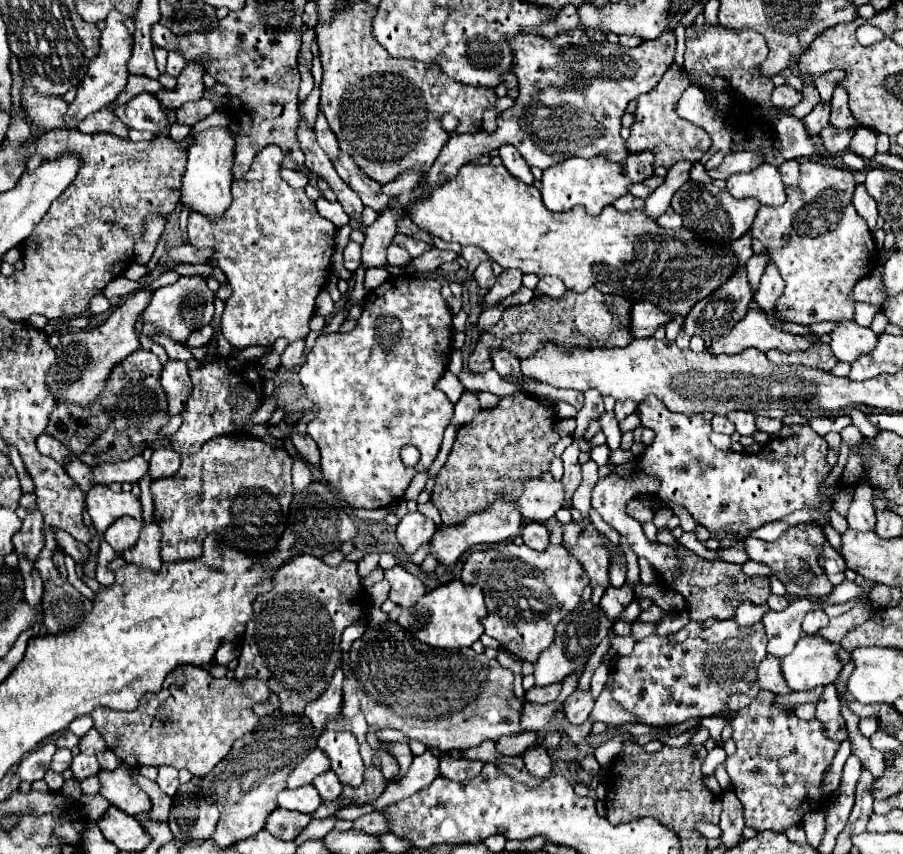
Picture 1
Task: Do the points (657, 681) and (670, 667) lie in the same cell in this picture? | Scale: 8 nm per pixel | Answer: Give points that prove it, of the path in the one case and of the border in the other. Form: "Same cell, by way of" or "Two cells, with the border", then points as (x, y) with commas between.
Same cell, by way of (664, 675)

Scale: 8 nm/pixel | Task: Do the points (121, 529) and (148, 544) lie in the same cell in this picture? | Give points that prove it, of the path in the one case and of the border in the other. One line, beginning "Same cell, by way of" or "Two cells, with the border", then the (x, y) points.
Two cells, with the border (121, 555), (125, 549), (132, 548), (136, 544), (139, 540), (140, 532), (143, 531), (144, 526), (147, 524)

